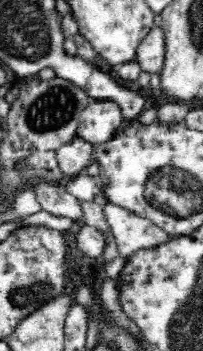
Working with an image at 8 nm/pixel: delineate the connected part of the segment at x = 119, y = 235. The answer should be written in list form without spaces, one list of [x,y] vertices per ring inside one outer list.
[[[107,203],[105,217],[115,236],[118,253],[125,259],[148,249],[169,244],[175,238],[151,220],[139,217],[122,207]]]

